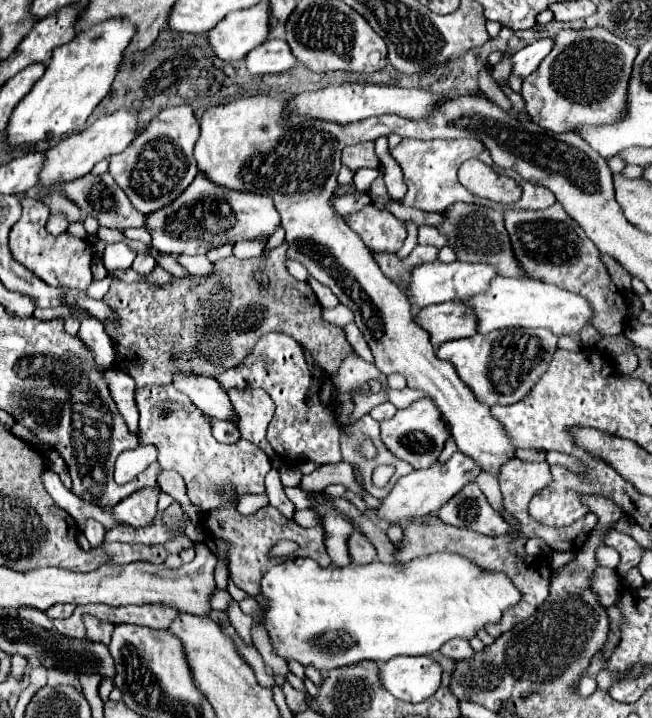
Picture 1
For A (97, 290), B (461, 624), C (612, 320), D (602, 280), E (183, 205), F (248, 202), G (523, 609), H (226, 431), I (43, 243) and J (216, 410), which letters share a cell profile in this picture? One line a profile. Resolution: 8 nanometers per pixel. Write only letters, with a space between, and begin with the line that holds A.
A
B
C D
E F
G
H
I
J

